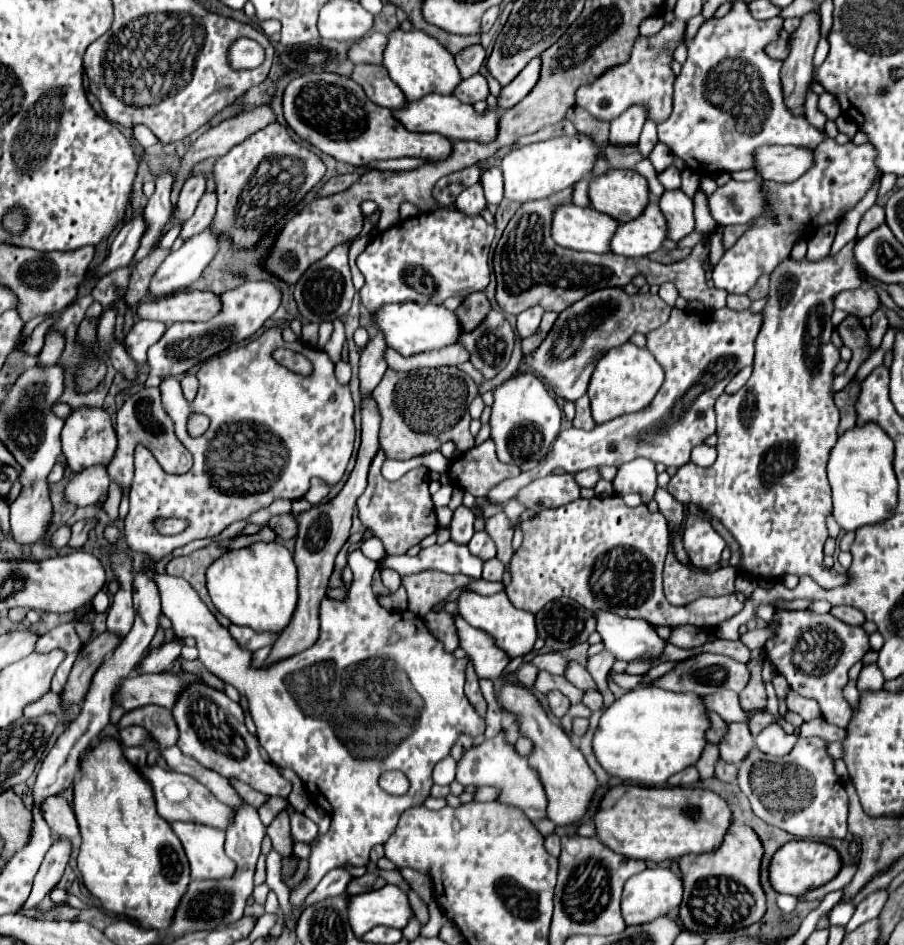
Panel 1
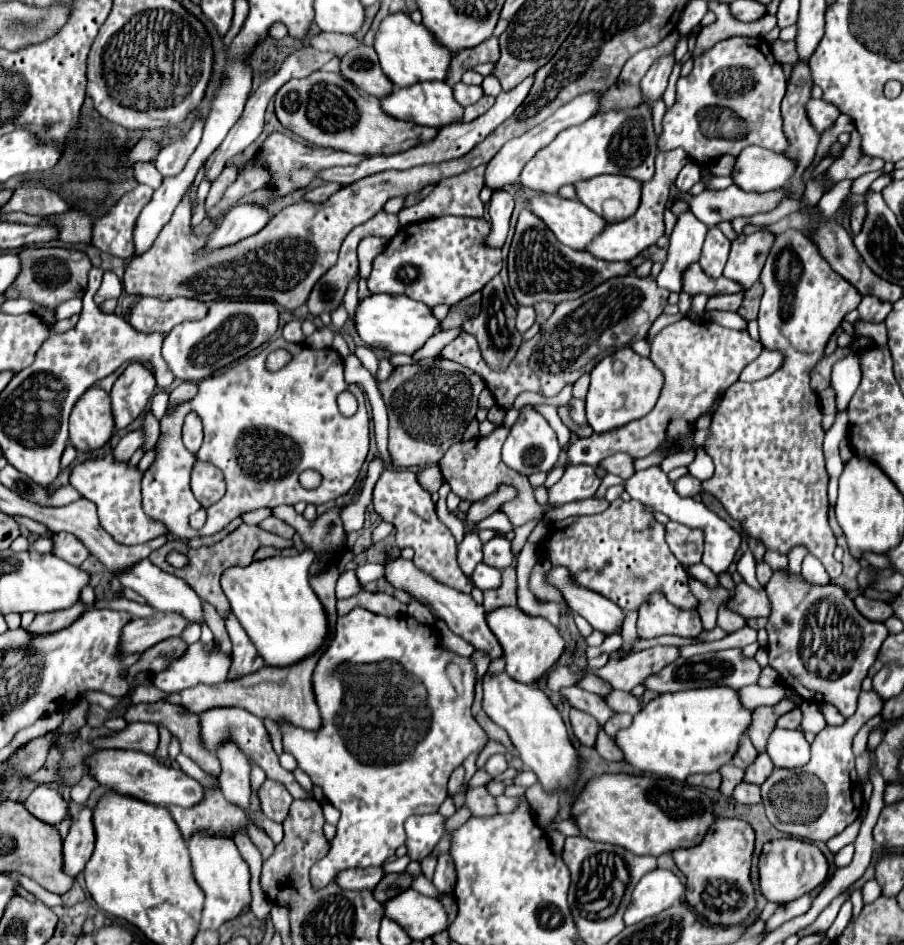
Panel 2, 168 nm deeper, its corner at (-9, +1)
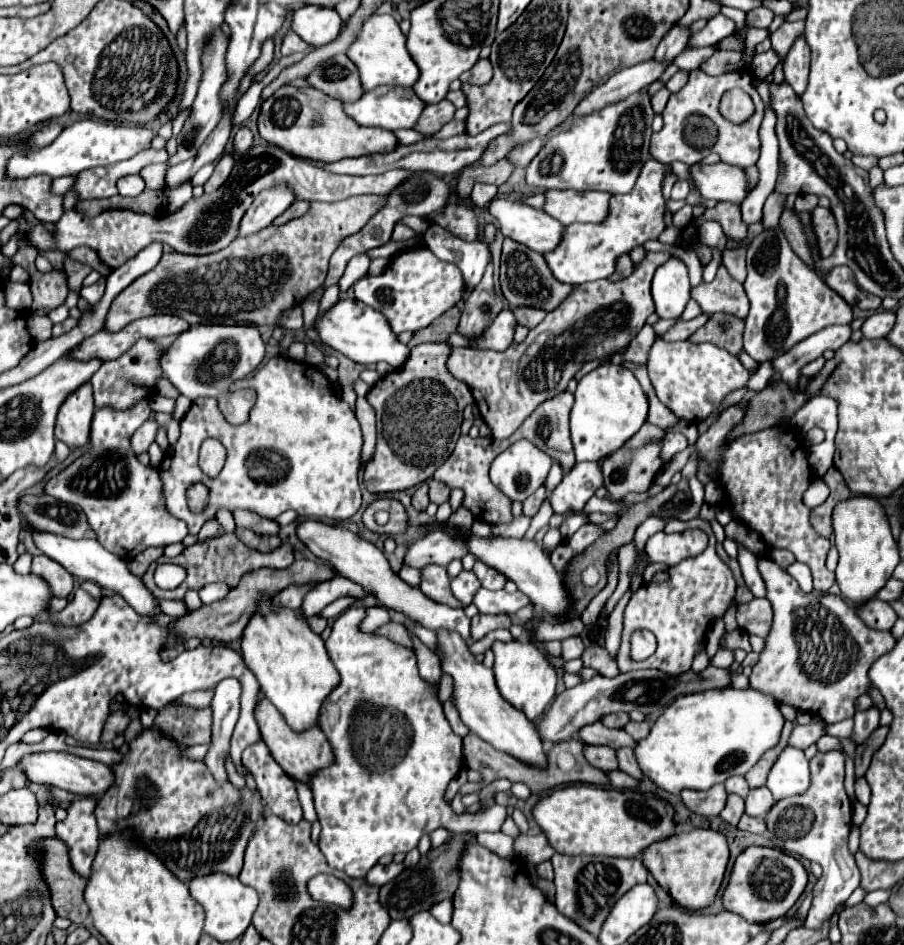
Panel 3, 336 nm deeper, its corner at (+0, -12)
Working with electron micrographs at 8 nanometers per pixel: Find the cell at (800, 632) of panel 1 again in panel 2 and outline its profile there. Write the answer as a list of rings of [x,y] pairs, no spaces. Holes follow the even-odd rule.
[[[776,570],[774,576],[772,576],[772,580],[770,580],[764,588],[766,588],[768,598],[770,598],[770,602],[772,602],[772,614],[770,614],[768,624],[766,624],[766,632],[768,632],[768,664],[778,672],[780,682],[782,682],[784,686],[788,686],[790,690],[794,690],[802,700],[808,700],[808,702],[820,702],[820,704],[822,704],[822,702],[828,702],[828,704],[836,706],[836,708],[840,710],[842,716],[850,718],[850,716],[856,712],[856,704],[858,704],[858,696],[860,696],[860,684],[862,684],[862,680],[866,678],[868,668],[874,664],[876,654],[878,654],[878,650],[880,650],[884,638],[888,638],[888,630],[886,630],[886,626],[884,626],[882,622],[872,622],[872,620],[864,618],[864,616],[856,610],[854,600],[848,596],[848,590],[842,588],[842,586],[836,586],[836,584],[814,586],[814,584],[810,584],[808,580],[804,580],[802,574],[792,574],[790,570]]]

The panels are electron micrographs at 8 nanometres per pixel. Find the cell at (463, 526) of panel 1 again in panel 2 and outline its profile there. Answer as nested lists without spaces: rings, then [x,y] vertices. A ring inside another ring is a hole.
[[[466,534],[464,542],[458,546],[458,564],[466,576],[472,576],[474,568],[482,562],[482,542],[478,534]]]

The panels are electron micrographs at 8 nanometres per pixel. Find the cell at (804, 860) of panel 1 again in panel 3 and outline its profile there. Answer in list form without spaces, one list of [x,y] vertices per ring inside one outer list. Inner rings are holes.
[[[747,847],[735,859],[729,885],[723,891],[723,903],[727,911],[739,913],[749,923],[769,923],[783,917],[797,903],[805,887],[807,871],[795,857],[775,847]]]

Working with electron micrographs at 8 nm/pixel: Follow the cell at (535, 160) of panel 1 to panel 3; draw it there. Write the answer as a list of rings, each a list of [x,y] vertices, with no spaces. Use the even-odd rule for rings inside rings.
[[[633,93],[615,105],[607,105],[605,109],[575,121],[567,133],[549,139],[529,163],[525,175],[527,187],[541,191],[607,191],[613,195],[631,191],[643,163],[649,159],[651,121],[653,109],[647,93]]]

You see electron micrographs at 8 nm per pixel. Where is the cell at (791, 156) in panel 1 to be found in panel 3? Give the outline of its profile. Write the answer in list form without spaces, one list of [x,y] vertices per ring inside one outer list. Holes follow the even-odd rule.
[[[697,163],[691,167],[691,175],[699,193],[705,199],[743,203],[745,197],[751,193],[751,187],[747,187],[745,169],[731,167],[729,163],[717,163],[717,165]]]

